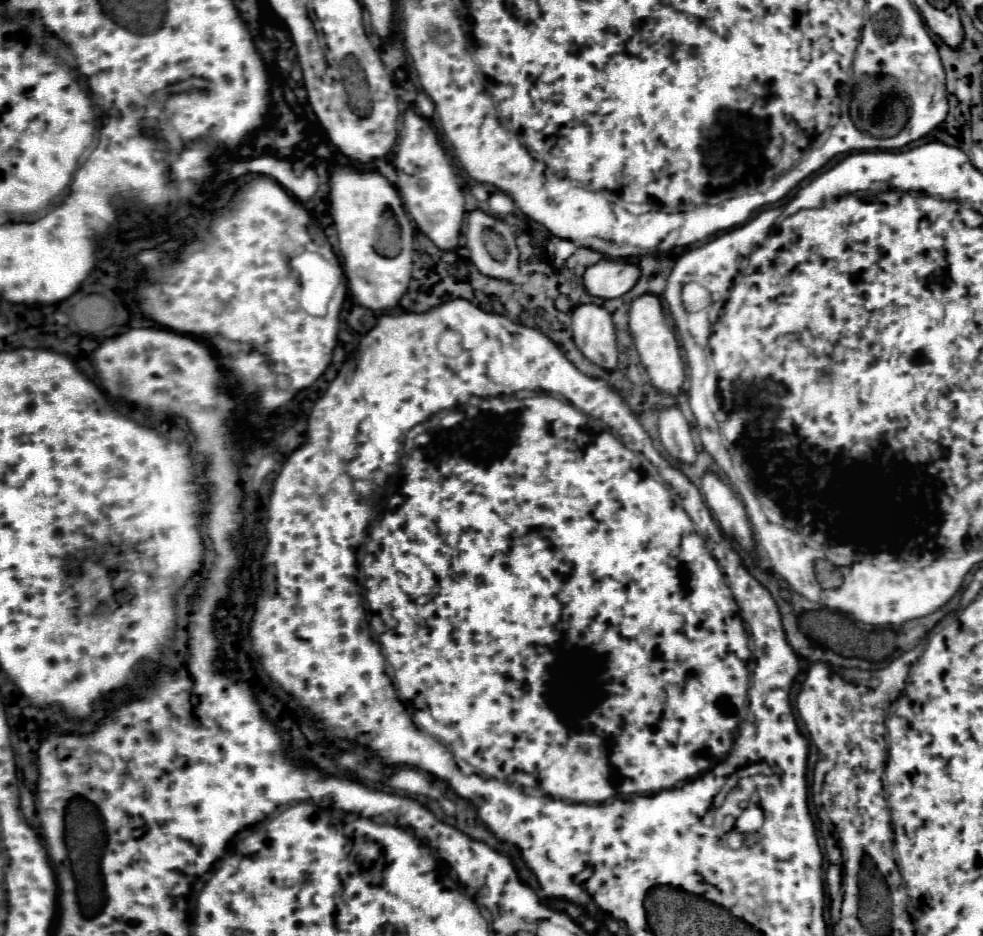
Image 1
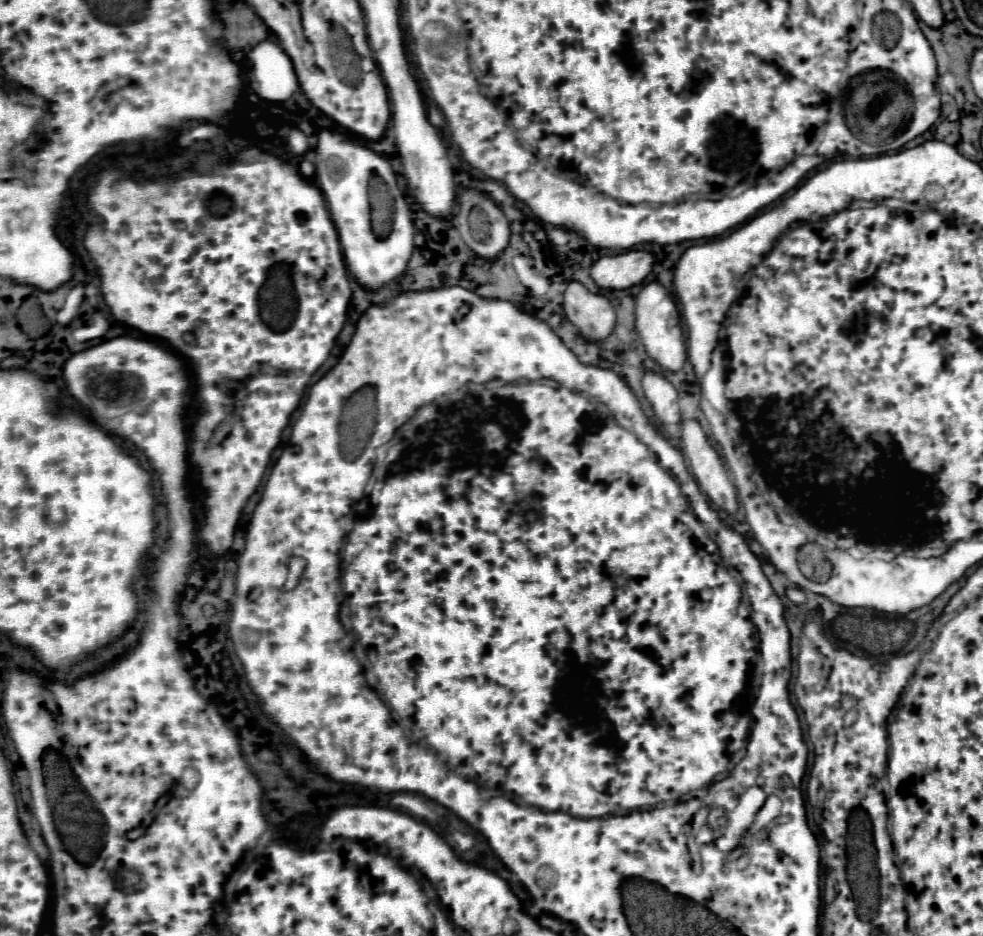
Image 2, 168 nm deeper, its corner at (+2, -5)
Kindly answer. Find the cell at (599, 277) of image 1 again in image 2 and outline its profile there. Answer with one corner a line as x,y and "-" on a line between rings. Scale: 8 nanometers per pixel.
630,249
618,255
600,257
590,275
602,289
628,289
632,285
640,285
646,275
652,271
654,255
650,251

